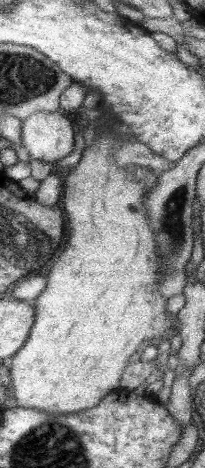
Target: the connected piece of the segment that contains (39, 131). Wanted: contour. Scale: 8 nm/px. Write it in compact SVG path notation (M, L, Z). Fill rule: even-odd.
M36 111L21 123L21 145L29 159L55 162L71 153L73 129L61 111Z

